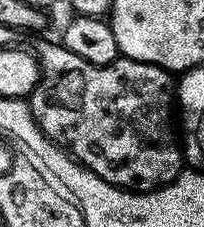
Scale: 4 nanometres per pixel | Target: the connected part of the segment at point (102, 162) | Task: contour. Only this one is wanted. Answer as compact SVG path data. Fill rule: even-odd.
M50 42L43 44L42 54L39 53L37 59L40 67L38 87L30 94L28 107L31 116L40 123L41 133L45 135L55 147L61 148L71 159L87 166L92 172L96 172L96 176L108 180L108 184L118 186L122 190L137 190L139 192L161 190L162 187L168 185L170 182L175 182L178 175L183 173L184 147L179 135L176 133L176 82L172 77L171 71L166 70L163 66L152 64L151 62L141 62L140 60L132 60L131 58L124 57L119 57L117 62L113 62L107 66L88 64L88 60L80 60L80 56L76 56L76 52L68 52L66 46L61 44L55 44L55 46L53 46Z

